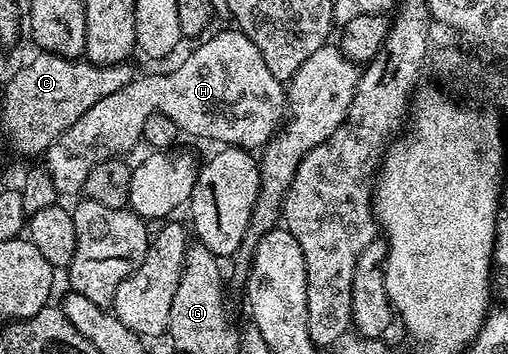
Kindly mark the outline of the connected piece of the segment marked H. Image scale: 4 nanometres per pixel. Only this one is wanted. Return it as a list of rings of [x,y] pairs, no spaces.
[[[236,28],[221,30],[218,34],[210,33],[174,70],[166,74],[149,74],[146,78],[134,77],[119,92],[111,92],[111,96],[103,96],[67,132],[63,132],[49,145],[43,155],[44,169],[53,179],[53,186],[58,195],[73,194],[82,189],[87,174],[96,165],[118,156],[125,156],[136,142],[142,141],[143,124],[147,124],[147,116],[162,114],[177,125],[182,135],[194,134],[197,138],[210,138],[213,142],[221,142],[225,146],[240,146],[250,152],[264,148],[273,135],[281,129],[287,117],[287,90],[282,79],[271,76],[271,68],[259,56],[259,48],[247,40],[247,36]]]

